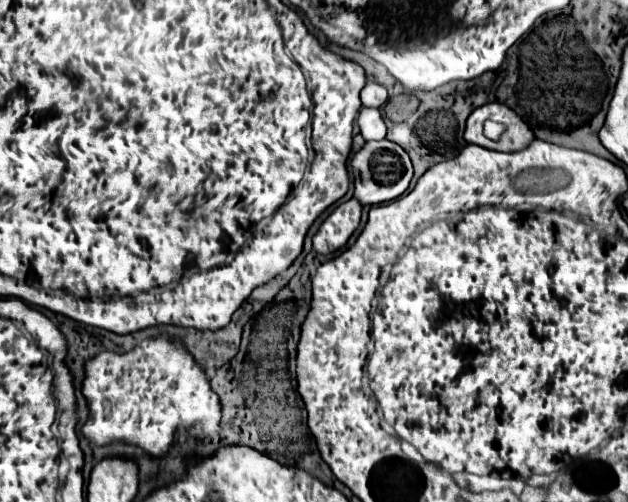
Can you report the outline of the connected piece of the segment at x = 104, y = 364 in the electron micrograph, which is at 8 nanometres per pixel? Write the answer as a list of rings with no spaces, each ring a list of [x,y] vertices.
[[[166,337],[144,339],[130,353],[102,353],[86,363],[86,377],[82,385],[82,393],[90,403],[92,419],[84,425],[84,435],[90,437],[94,445],[106,445],[110,441],[126,441],[146,449],[150,455],[164,455],[172,445],[172,433],[178,427],[200,425],[206,437],[218,435],[218,423],[222,415],[222,407],[218,395],[210,389],[210,381],[206,373],[198,367],[194,357],[178,343]]]

